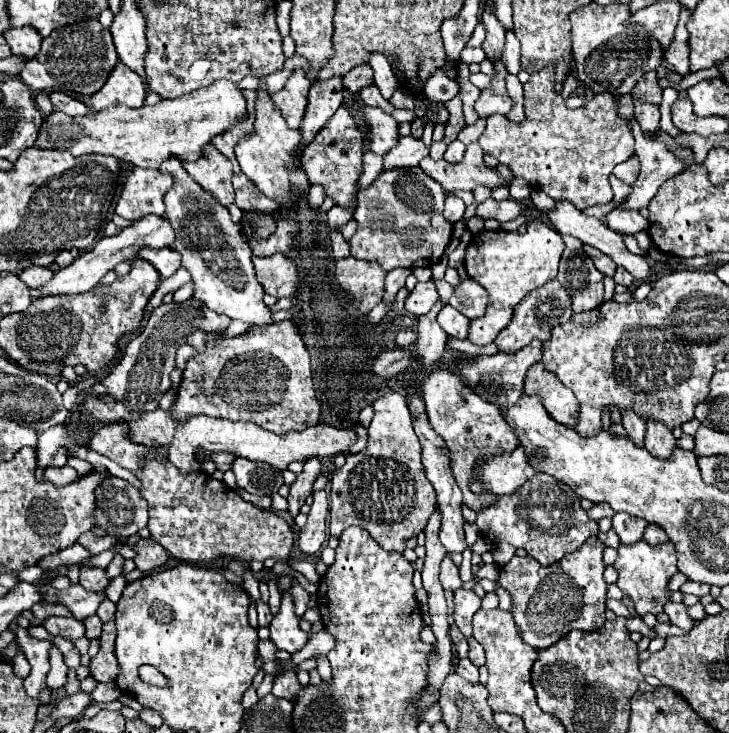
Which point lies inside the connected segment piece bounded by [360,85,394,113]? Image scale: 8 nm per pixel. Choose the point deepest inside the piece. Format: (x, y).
(370, 95)

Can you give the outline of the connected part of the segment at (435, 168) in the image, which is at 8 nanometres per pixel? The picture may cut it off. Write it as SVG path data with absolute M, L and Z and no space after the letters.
M470 143L466 147L464 153L464 161L450 165L444 159L440 161L432 161L430 157L424 157L420 161L420 167L424 169L426 175L430 175L434 181L438 181L444 191L456 191L456 189L464 189L464 191L474 191L478 185L484 185L488 189L496 189L496 187L510 187L510 181L504 181L494 167L488 167L482 161L482 147L478 143Z

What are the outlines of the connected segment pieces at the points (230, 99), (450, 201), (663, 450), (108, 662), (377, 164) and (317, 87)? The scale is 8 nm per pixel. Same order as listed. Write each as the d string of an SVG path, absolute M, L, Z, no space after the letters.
M220 79L208 87L196 89L188 95L176 97L176 99L164 99L160 103L156 103L154 107L142 105L138 109L130 109L124 105L114 105L102 111L94 111L88 113L84 117L70 117L64 113L50 113L44 123L38 129L38 139L36 139L36 147L38 149L58 149L58 151L70 151L74 157L80 155L90 155L90 153L98 153L98 155L112 155L120 161L126 161L130 165L136 167L144 167L144 169L158 169L160 163L168 157L174 155L180 161L182 159L198 159L202 155L202 147L210 143L212 137L224 133L228 127L240 123L246 115L246 101L242 97L242 91L236 89L236 85L228 83L226 79Z
M448 195L446 197L446 205L444 205L444 217L450 221L450 223L456 223L456 221L462 221L464 219L464 211L466 211L466 205L460 197L454 197L454 195Z
M648 419L646 421L646 437L644 437L644 447L660 457L666 459L666 455L672 455L674 447L676 447L676 439L674 435L668 431L668 427L662 421L656 419Z
M110 619L108 623L104 623L102 635L100 635L100 651L90 661L92 677L98 679L100 683L114 683L114 679L120 671L120 667L116 663L116 657L114 657L114 651L112 651L114 635L116 635L116 629L114 629L114 621Z
M366 151L364 153L362 175L358 179L358 189L366 189L376 179L376 175L380 175L380 173L382 173L382 157L378 157L372 151Z
M332 77L328 81L312 83L312 87L308 91L306 113L304 113L304 119L300 123L302 141L300 141L300 145L296 149L296 155L294 155L298 163L300 163L304 147L314 141L316 133L326 125L326 121L342 105L342 99L344 99L342 95L344 95L344 87L340 85L340 77Z

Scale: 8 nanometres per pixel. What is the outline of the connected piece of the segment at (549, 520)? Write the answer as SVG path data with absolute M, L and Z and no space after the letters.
M534 475L530 479L530 493L504 495L484 507L476 517L476 525L486 541L508 541L516 549L524 547L528 555L542 565L558 563L564 555L580 549L588 537L598 535L598 525L588 519L586 511L580 507L580 499L576 499L568 487L556 483L556 479L548 479L548 475Z

